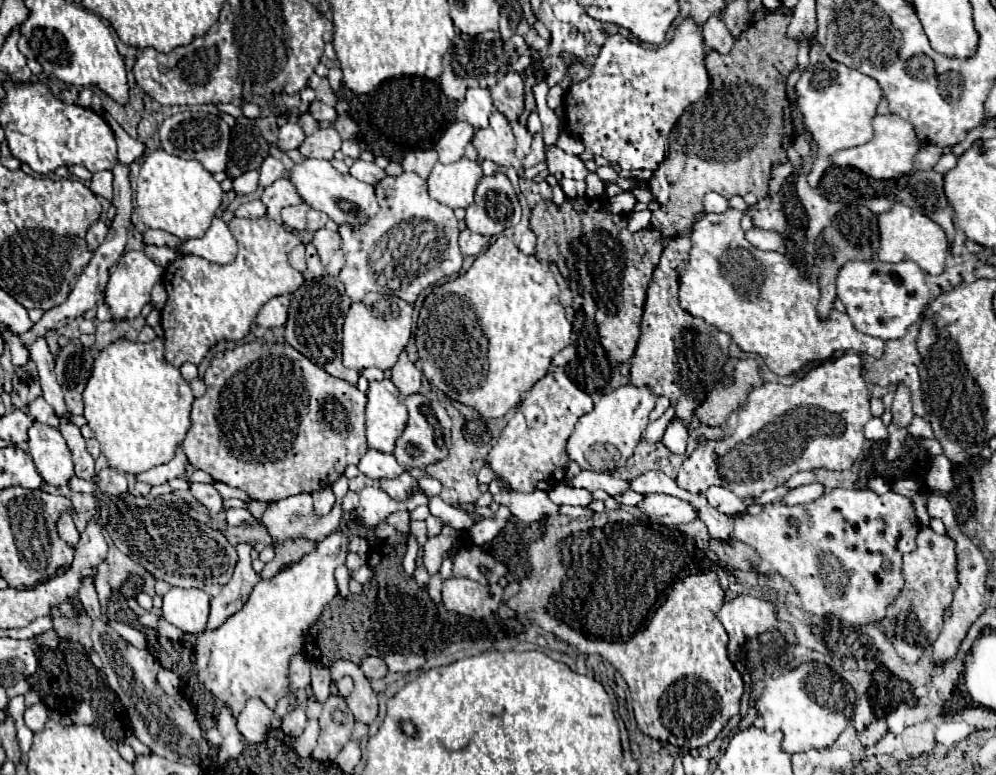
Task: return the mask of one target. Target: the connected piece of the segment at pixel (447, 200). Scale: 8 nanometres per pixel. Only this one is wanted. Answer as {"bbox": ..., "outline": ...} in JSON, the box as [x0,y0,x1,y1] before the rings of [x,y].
{"bbox":[427,157,483,209],"outline":[[[467,157],[449,165],[435,163],[427,179],[429,195],[441,205],[447,205],[451,209],[457,209],[457,207],[465,209],[473,203],[475,187],[481,177],[483,177],[481,165]]]}

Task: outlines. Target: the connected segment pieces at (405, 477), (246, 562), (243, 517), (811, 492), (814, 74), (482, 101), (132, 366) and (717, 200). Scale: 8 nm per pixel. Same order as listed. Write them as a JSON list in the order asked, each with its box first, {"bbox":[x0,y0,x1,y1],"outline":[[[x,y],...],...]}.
[{"bbox":[377,471,421,501],"outline":[[[403,471],[395,479],[379,479],[377,485],[379,485],[379,489],[383,489],[395,501],[407,501],[411,495],[421,493],[419,481],[409,471]]]},{"bbox":[207,545,261,631],"outline":[[[237,545],[239,561],[235,565],[233,577],[221,589],[221,593],[211,599],[211,613],[209,613],[209,621],[207,621],[209,631],[219,629],[231,615],[241,611],[251,595],[251,589],[261,579],[251,567],[251,557],[249,557],[251,549],[253,549],[251,545]]]},{"bbox":[227,509,257,525],"outline":[[[227,509],[227,523],[229,525],[245,525],[257,523],[257,519],[247,509]]]},{"bbox":[773,483,823,505],"outline":[[[811,483],[811,485],[803,485],[803,487],[797,487],[793,491],[789,491],[787,495],[779,497],[777,501],[773,501],[775,505],[799,505],[799,503],[809,503],[809,501],[815,501],[817,497],[821,497],[823,493],[823,485],[819,483]]]},{"bbox":[797,63,883,187],"outline":[[[821,63],[811,65],[799,77],[799,81],[797,81],[797,105],[801,109],[805,129],[813,135],[813,141],[819,147],[813,169],[807,175],[811,187],[819,185],[821,175],[831,165],[831,157],[837,151],[863,145],[873,137],[871,119],[875,115],[879,97],[883,97],[883,91],[875,79],[859,73],[857,69],[849,69],[841,63],[831,65],[831,69],[827,69]]]},{"bbox":[455,87,493,129],"outline":[[[469,87],[465,99],[455,109],[455,115],[457,115],[457,119],[467,121],[475,129],[481,129],[481,127],[489,125],[491,111],[493,111],[493,103],[491,103],[489,89]]]},{"bbox":[83,339,195,475],"outline":[[[119,339],[109,347],[101,349],[93,361],[93,371],[83,391],[85,419],[95,433],[95,439],[101,443],[101,453],[107,457],[113,469],[133,475],[143,473],[161,463],[167,463],[173,457],[175,447],[183,441],[189,429],[193,399],[195,397],[189,389],[189,383],[181,377],[179,369],[175,369],[171,363],[165,361],[163,339],[155,339],[145,345]]]},{"bbox":[703,193,729,213],"outline":[[[707,193],[703,205],[705,205],[705,213],[721,213],[729,207],[729,201],[717,193]]]}]

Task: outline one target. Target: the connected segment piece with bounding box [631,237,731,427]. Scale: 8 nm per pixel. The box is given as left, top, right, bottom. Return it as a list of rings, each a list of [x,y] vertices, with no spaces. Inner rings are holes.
[[[673,237],[669,243],[665,243],[661,261],[655,267],[647,289],[641,337],[635,355],[631,357],[631,383],[639,387],[653,387],[655,395],[667,397],[675,409],[675,415],[681,417],[687,427],[691,427],[693,411],[705,401],[711,385],[715,385],[725,361],[729,359],[731,345],[729,335],[705,323],[703,319],[695,319],[679,307],[679,275],[689,261],[689,249],[689,237]],[[705,357],[709,357],[709,365],[703,365]]]

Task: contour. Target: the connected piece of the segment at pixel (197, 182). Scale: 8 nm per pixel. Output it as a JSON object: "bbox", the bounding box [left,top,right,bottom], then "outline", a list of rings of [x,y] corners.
{"bbox":[137,149,221,239],"outline":[[[157,149],[149,153],[141,165],[141,173],[137,177],[137,211],[141,221],[151,229],[161,229],[181,239],[201,237],[209,229],[221,199],[221,185],[197,161],[185,161],[177,155],[169,155],[163,149]]]}

